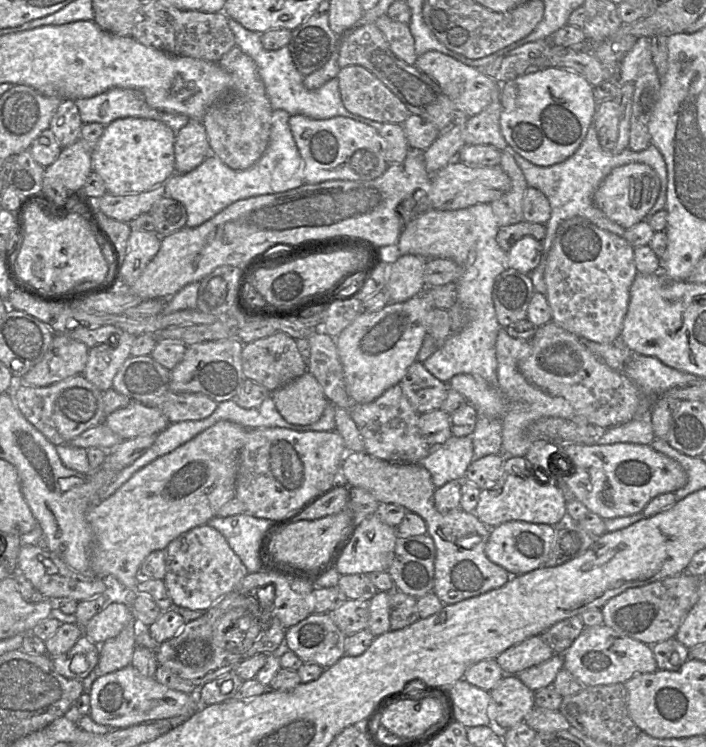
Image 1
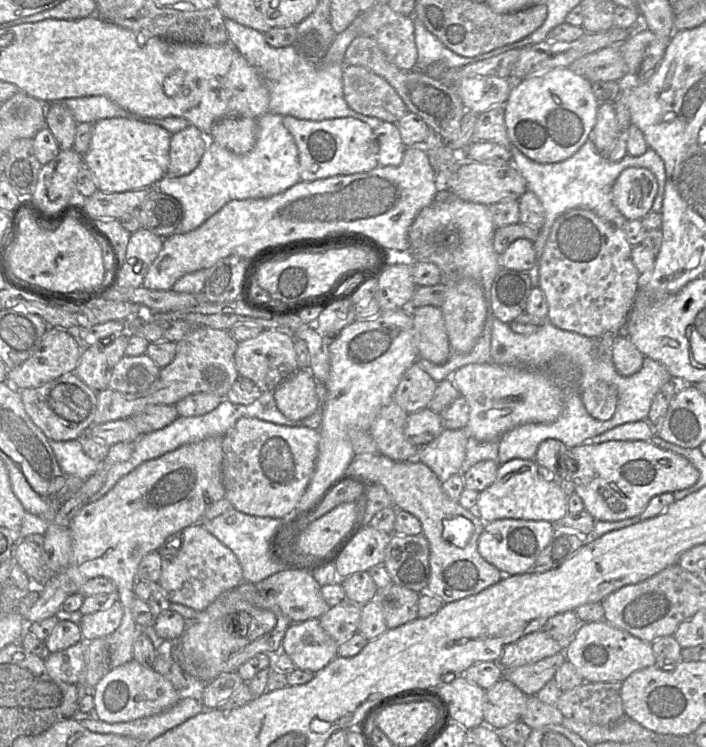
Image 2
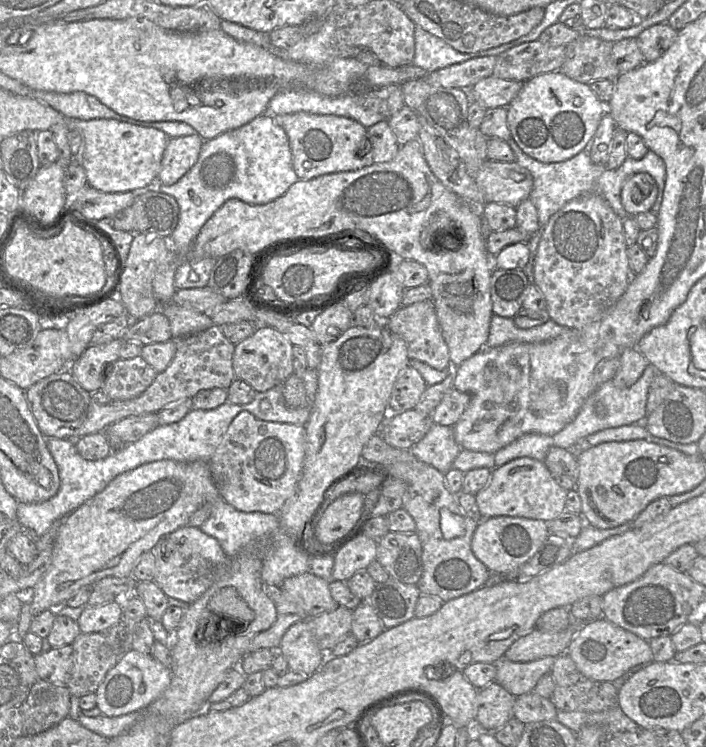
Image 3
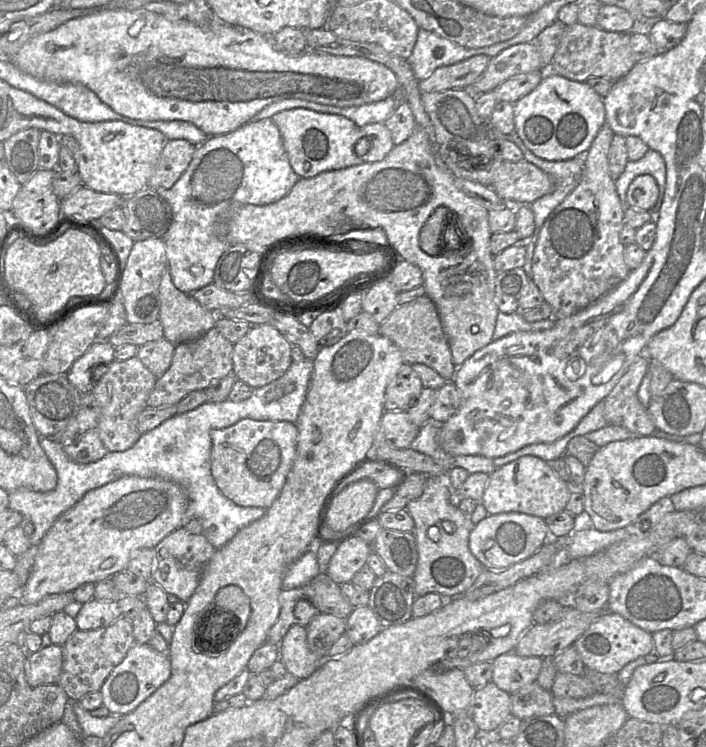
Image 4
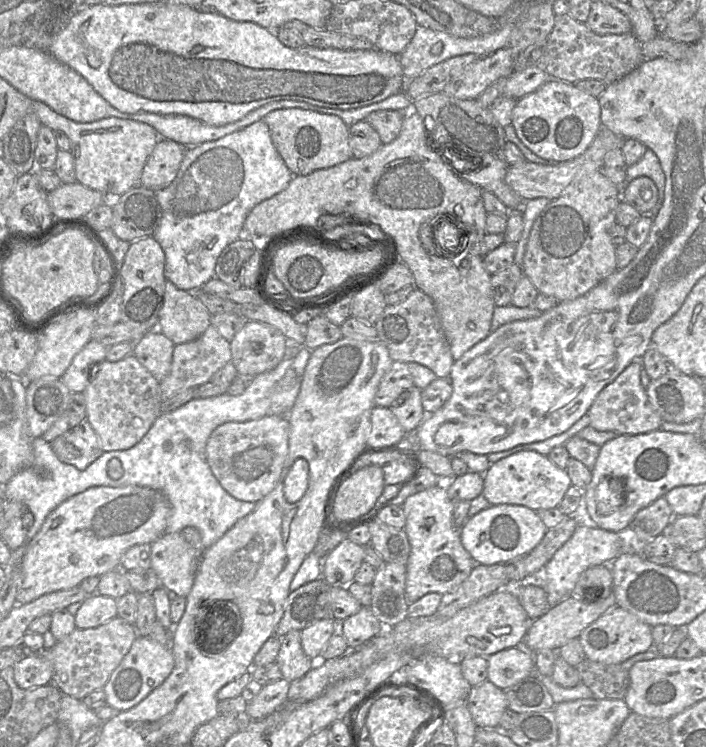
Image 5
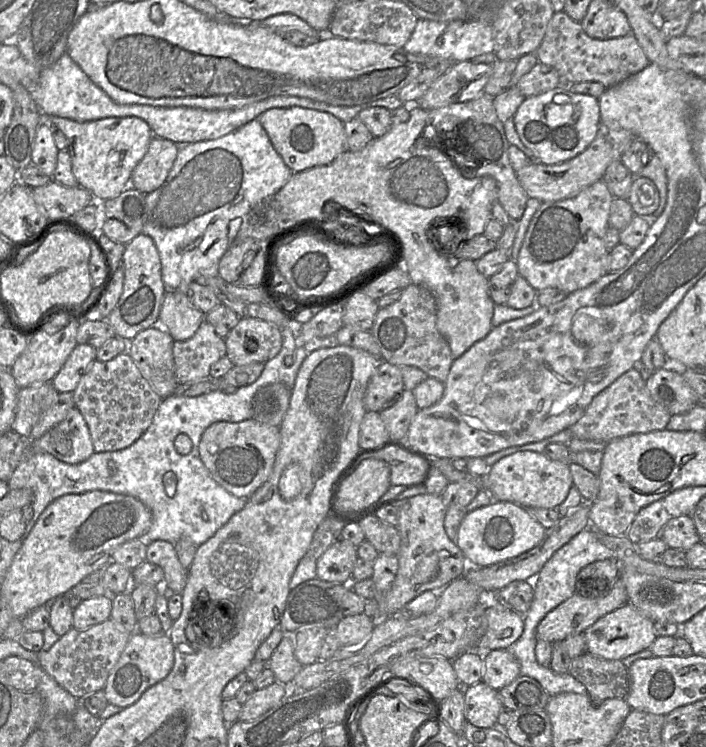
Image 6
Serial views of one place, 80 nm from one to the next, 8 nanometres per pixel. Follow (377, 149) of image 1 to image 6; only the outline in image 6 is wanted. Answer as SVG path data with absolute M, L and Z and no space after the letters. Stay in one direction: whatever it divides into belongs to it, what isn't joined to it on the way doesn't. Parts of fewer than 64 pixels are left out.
M273 108L256 118L284 163L295 172L331 163L348 150L344 123L326 112L301 108Z

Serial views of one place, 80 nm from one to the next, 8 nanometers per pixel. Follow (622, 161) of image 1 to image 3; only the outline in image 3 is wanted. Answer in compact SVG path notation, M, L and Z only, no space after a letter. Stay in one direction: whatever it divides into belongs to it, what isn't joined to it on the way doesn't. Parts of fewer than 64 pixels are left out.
M512 137L507 143L516 156L516 162L529 170L533 177L533 188L529 198L538 211L539 224L542 231L553 214L567 202L583 194L599 194L609 203L621 219L626 219L630 215L621 203L621 190L628 178L641 172L648 173L655 179L658 194L651 211L658 214L660 210L666 181L666 165L663 159L653 151L648 150L641 159L633 159L628 156L619 168L609 169L607 166L593 163L589 155L589 145L585 150L566 161L543 163L523 152Z

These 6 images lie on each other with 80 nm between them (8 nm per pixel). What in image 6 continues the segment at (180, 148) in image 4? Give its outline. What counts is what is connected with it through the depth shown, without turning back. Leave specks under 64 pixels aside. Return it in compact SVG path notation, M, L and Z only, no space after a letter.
M154 136L146 154L132 172L130 186L144 194L158 189L168 177L179 148L170 140Z

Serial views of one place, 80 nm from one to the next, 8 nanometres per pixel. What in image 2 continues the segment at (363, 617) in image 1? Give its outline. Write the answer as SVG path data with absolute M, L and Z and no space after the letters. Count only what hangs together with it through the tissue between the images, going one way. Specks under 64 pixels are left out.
M338 604L320 618L320 624L335 641L342 643L358 632L362 605Z

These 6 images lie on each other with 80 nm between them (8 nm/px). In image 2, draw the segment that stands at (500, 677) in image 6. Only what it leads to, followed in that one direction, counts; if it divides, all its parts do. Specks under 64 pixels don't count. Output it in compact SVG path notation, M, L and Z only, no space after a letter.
M558 652L538 662L504 669L504 678L511 681L526 695L533 696L552 678L557 669L564 663L564 652Z

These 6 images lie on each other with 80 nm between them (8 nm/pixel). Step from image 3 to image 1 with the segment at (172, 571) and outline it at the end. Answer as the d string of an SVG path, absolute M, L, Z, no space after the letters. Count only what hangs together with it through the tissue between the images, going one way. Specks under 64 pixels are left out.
M207 524L195 527L169 543L165 554L164 583L173 604L189 610L207 611L248 574L248 570L231 549L225 537Z

